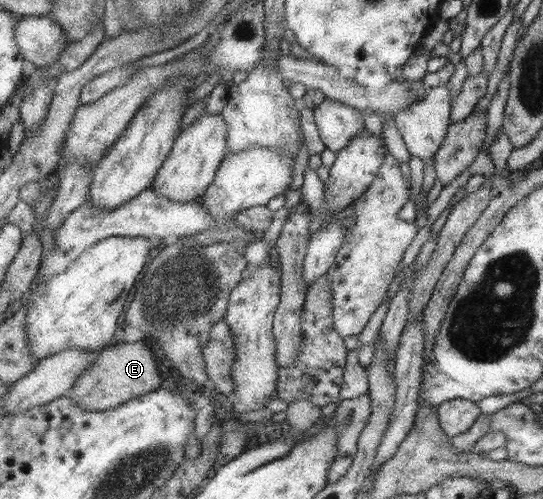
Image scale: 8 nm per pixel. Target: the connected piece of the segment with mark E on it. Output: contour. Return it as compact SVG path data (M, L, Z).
M143 339L128 343L121 340L102 347L91 366L83 371L69 389L70 398L84 411L105 410L119 406L137 395L147 394L160 387L162 379L152 348Z

